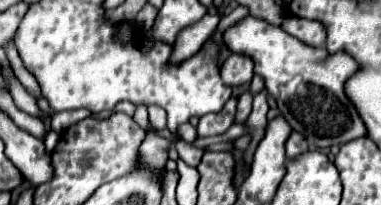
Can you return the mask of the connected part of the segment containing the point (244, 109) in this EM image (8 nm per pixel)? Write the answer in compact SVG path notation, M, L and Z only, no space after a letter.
M244 92L244 94L238 98L238 110L236 110L234 124L242 124L242 122L248 118L248 114L250 114L250 102L252 102L250 92Z

